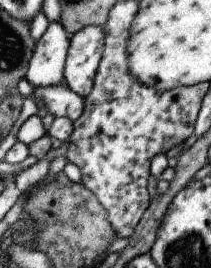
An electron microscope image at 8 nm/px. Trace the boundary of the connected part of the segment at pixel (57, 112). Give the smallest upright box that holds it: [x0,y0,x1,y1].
[32,83,84,122]

